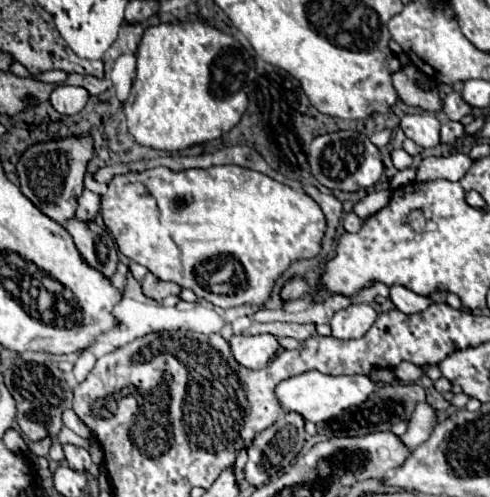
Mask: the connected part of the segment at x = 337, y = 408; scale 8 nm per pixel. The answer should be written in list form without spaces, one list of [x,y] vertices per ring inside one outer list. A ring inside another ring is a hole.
[[[305,371],[277,385],[277,397],[283,411],[297,411],[303,419],[319,423],[339,415],[351,405],[361,405],[375,391],[375,383],[367,375],[323,375],[319,371]]]

